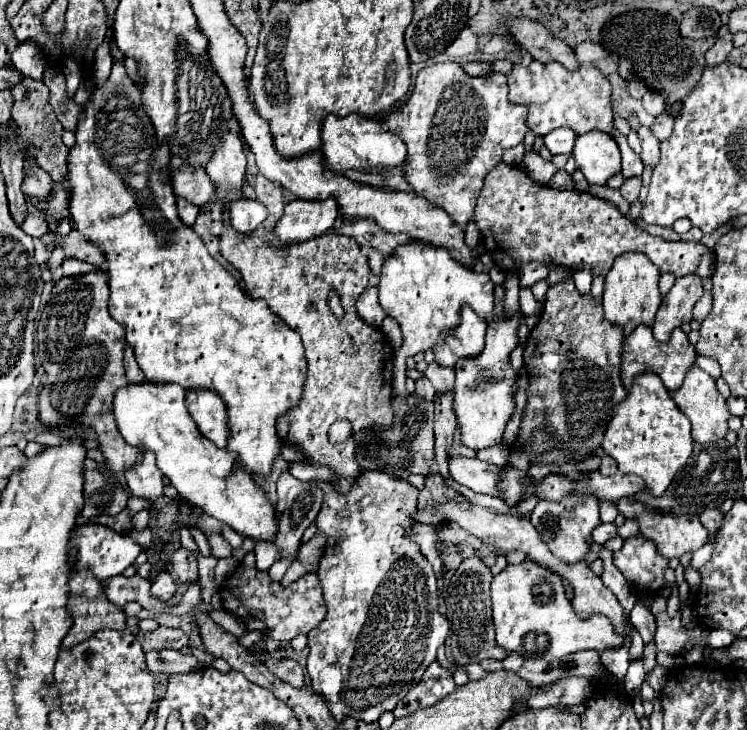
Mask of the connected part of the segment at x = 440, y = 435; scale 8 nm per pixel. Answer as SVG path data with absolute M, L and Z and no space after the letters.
M438 393L434 399L434 431L436 431L436 459L442 477L448 475L448 447L452 445L454 429L458 427L452 409L452 393Z

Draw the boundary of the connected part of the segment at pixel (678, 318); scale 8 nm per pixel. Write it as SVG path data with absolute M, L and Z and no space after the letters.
M698 275L678 277L672 289L664 295L662 305L656 313L656 321L652 325L654 337L662 343L670 337L672 329L680 327L682 323L692 321L692 309L696 301L702 297L702 279Z

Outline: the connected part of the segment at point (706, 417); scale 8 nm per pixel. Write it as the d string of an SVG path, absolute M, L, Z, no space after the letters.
M692 365L686 373L686 379L682 383L680 389L670 393L672 401L680 407L680 411L690 419L692 423L692 439L698 443L716 443L718 439L724 439L726 431L728 431L728 407L726 407L726 399L718 393L714 379L702 371L698 365Z

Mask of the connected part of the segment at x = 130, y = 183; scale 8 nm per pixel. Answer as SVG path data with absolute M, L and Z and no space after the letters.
M114 61L110 77L96 87L92 97L82 105L82 117L78 119L76 127L76 143L70 149L68 155L68 179L66 179L68 191L70 191L70 217L74 221L74 227L78 233L92 239L92 243L98 243L102 251L106 253L106 265L108 265L108 277L110 277L110 315L126 325L126 341L134 349L134 357L140 365L140 369L146 375L146 381L152 383L178 383L184 389L212 389L220 393L220 397L226 401L228 415L230 415L230 429L232 437L228 441L230 451L236 451L240 455L240 465L250 471L252 475L270 475L272 463L276 455L280 455L282 443L276 433L276 419L282 415L282 411L288 411L288 407L298 403L302 383L306 379L306 359L304 359L304 347L300 343L300 337L290 331L290 327L284 327L274 313L268 311L266 301L254 301L248 295L244 295L238 287L238 281L208 253L202 239L196 235L192 227L186 227L176 211L176 193L170 183L170 147L166 143L158 143L154 125L148 117L148 113L142 107L142 97L136 81L126 73L124 61Z

